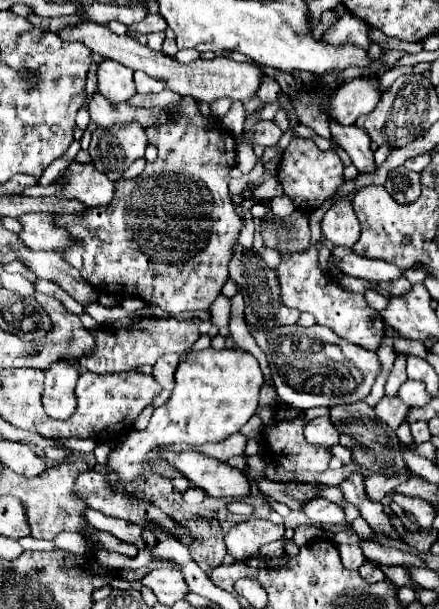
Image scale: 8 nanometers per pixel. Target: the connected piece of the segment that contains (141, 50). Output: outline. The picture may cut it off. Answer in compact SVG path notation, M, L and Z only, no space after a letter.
M83 21L79 27L65 29L65 31L59 33L59 37L63 37L65 41L81 41L93 53L99 53L105 59L113 59L113 61L117 61L125 67L141 69L151 77L163 77L167 81L167 89L171 89L171 91L175 91L183 97L193 97L193 99L205 101L205 103L211 103L219 97L229 97L229 99L235 99L235 101L249 101L251 97L255 97L255 93L261 85L261 77L265 75L261 71L261 67L257 67L255 63L237 63L237 61L227 59L227 57L213 59L213 61L197 59L189 65L181 65L175 59L171 59L163 53L155 53L147 45L137 43L131 35L117 37L115 33L109 31L109 27L93 23L93 21Z

